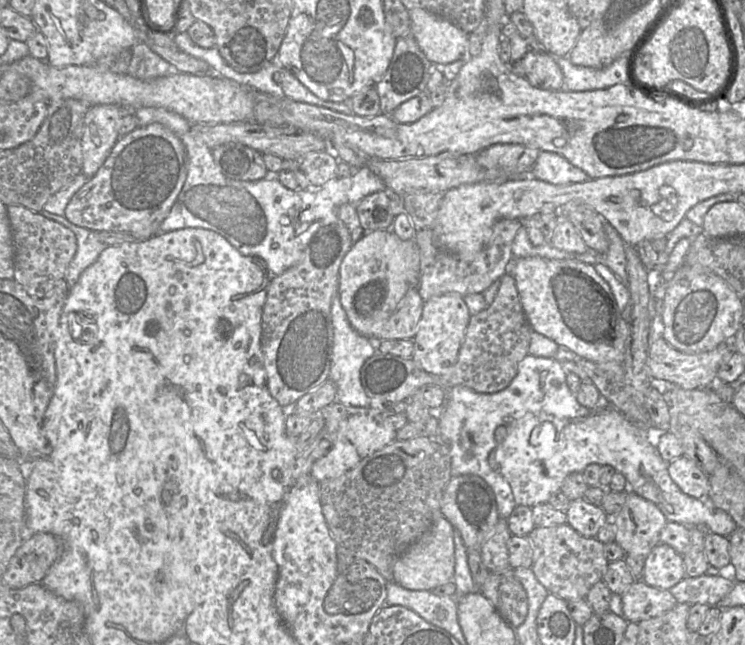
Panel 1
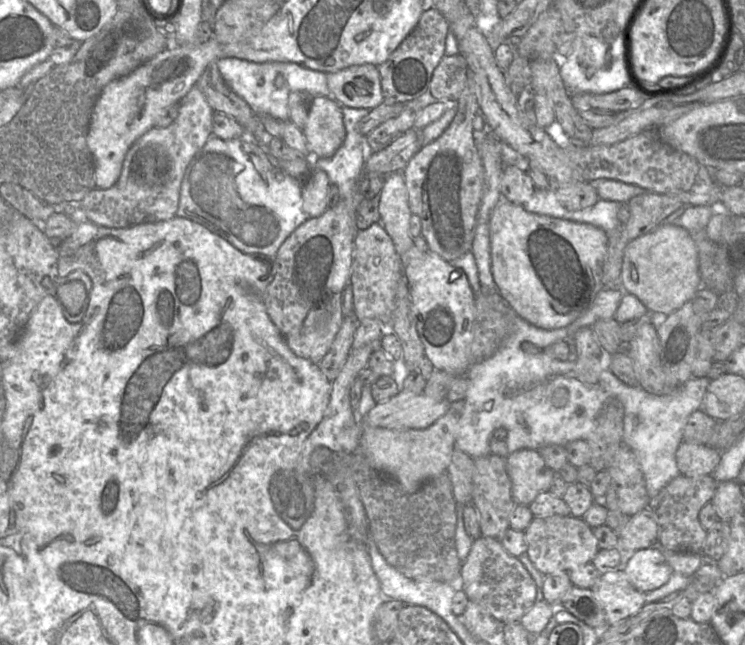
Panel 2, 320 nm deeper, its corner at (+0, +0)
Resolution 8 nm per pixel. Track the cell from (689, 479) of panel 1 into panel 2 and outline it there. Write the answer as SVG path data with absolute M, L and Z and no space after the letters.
M683 441L676 452L676 462L684 476L712 475L720 463L721 454L718 449L705 444Z

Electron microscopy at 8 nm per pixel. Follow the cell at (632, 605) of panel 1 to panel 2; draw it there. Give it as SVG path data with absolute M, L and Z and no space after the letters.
M624 571L601 574L591 589L606 613L608 625L637 614L646 604L646 593L637 590Z

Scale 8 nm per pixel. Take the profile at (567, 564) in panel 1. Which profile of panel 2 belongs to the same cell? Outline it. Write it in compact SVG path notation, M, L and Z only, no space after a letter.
M573 515L534 517L525 530L525 537L528 544L527 554L535 568L543 575L568 572L579 565L592 562L599 550L593 528L583 518Z

